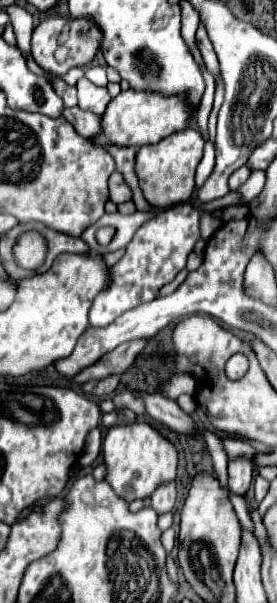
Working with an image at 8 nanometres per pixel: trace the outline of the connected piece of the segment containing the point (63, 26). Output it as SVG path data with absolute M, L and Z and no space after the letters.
M47 16L43 22L39 22L39 26L33 30L33 40L31 40L31 48L33 48L33 60L43 68L49 70L57 76L67 74L71 68L79 68L79 66L87 66L93 62L97 50L101 50L101 42L103 36L95 22L91 22L91 18L83 16L83 18L73 18L73 16Z

